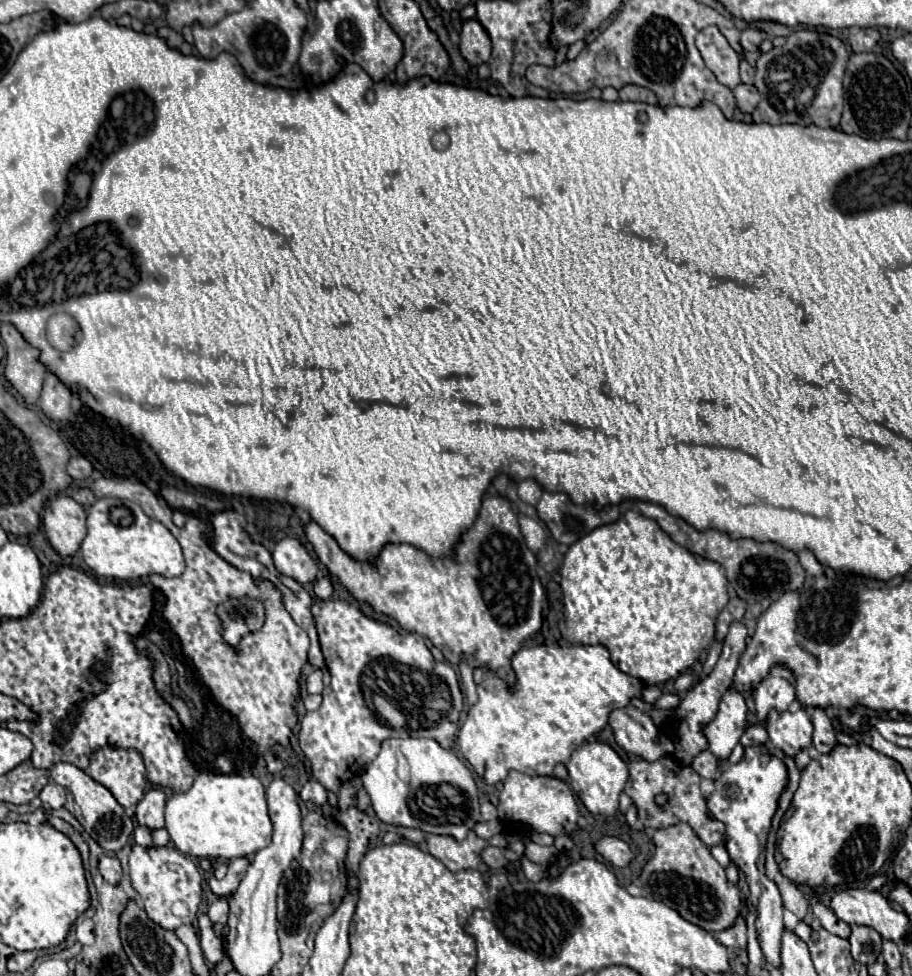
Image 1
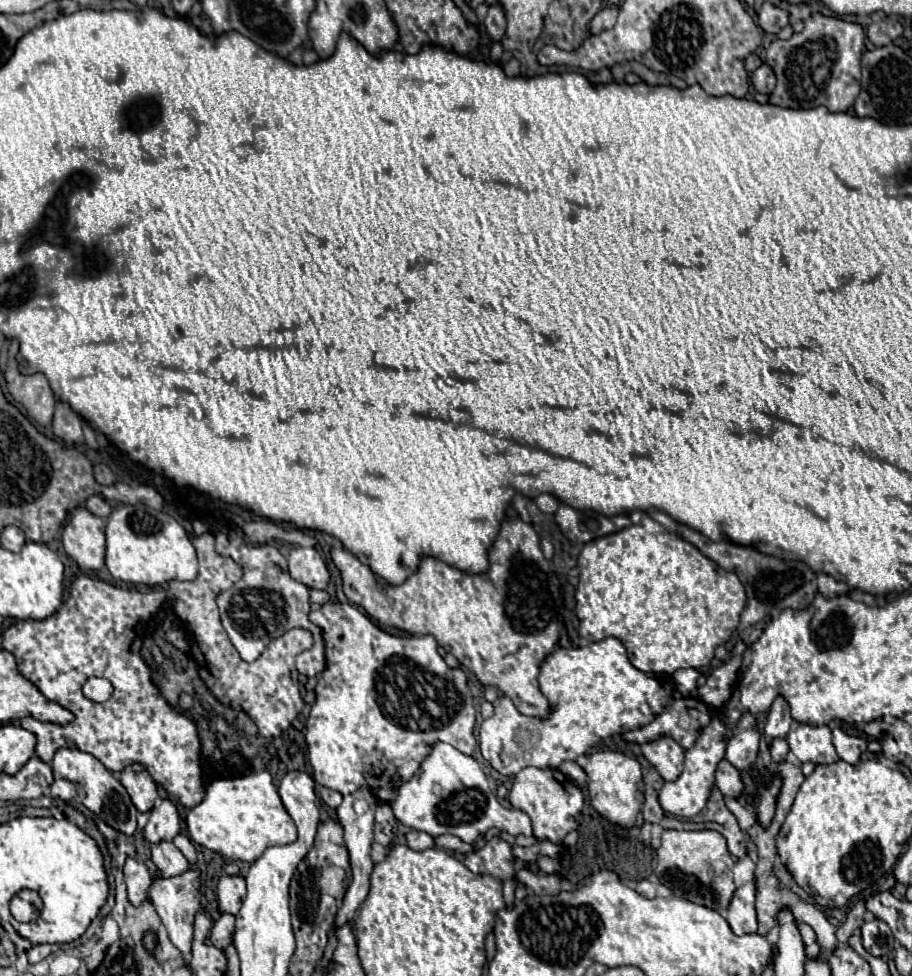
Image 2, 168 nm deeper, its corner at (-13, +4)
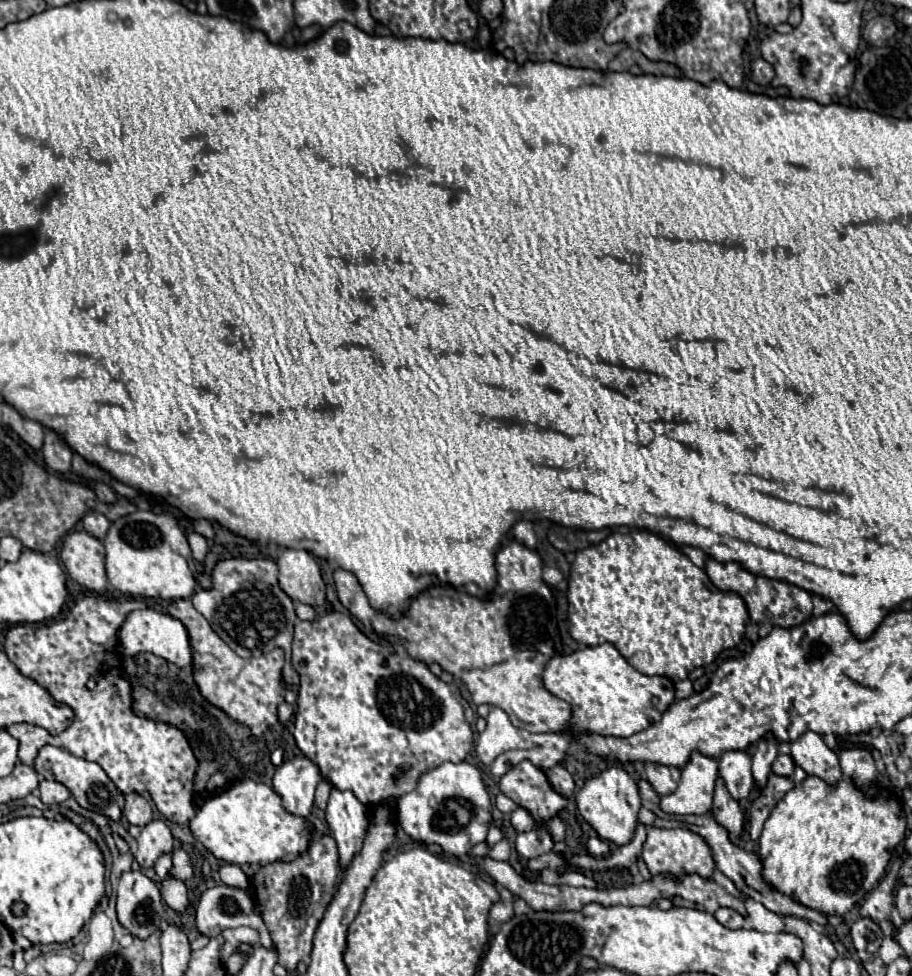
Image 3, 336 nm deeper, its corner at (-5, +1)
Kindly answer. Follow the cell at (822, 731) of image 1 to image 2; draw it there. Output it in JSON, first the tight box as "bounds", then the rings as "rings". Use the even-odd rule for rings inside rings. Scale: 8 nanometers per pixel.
{"bounds":[832,725,866,763],"rings":[[[840,725],[832,729],[832,737],[834,737],[834,747],[838,757],[846,763],[856,763],[860,755],[866,751],[866,739],[848,735]]]}

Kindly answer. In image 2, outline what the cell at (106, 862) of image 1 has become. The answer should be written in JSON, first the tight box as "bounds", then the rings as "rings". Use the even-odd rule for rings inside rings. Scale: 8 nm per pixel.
{"bounds":[124,857,150,903],"rings":[[[128,857],[124,863],[124,881],[128,885],[128,899],[132,903],[142,903],[142,899],[148,897],[148,887],[150,887],[150,871],[144,863],[138,863],[136,859]]]}

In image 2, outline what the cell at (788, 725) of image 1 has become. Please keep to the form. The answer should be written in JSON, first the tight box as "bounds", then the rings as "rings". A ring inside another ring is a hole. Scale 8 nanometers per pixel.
{"bounds":[786,723,838,763],"rings":[[[798,723],[788,735],[786,741],[790,745],[790,751],[802,761],[812,763],[834,763],[838,761],[838,755],[832,745],[832,733],[828,725],[812,727],[808,723]]]}

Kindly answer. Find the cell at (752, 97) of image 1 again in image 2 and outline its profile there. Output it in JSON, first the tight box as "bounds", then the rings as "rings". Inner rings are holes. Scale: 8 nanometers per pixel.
{"bounds":[750,65,776,95],"rings":[[[768,65],[758,67],[758,69],[750,75],[750,81],[752,81],[752,85],[754,85],[756,93],[764,93],[764,95],[772,93],[772,91],[774,91],[774,85],[776,85],[774,73],[770,71],[770,67],[768,67]]]}

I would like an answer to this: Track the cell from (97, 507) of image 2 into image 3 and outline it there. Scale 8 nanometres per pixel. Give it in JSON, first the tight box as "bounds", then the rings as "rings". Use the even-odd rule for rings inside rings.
{"bounds":[82,510,110,540],"rings":[[[90,510],[90,512],[82,518],[82,526],[84,526],[84,530],[86,530],[88,534],[92,534],[94,538],[104,540],[104,536],[106,536],[106,532],[108,532],[108,528],[110,528],[110,522],[108,522],[100,512]]]}

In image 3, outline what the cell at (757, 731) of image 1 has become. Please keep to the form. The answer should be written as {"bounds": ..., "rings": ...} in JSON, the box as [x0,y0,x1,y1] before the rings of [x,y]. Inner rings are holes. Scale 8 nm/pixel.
{"bounds":[772,754,794,776],"rings":[[[778,754],[776,762],[772,764],[772,772],[778,774],[778,776],[792,776],[794,774],[794,760],[790,756],[784,756],[784,754]]]}

